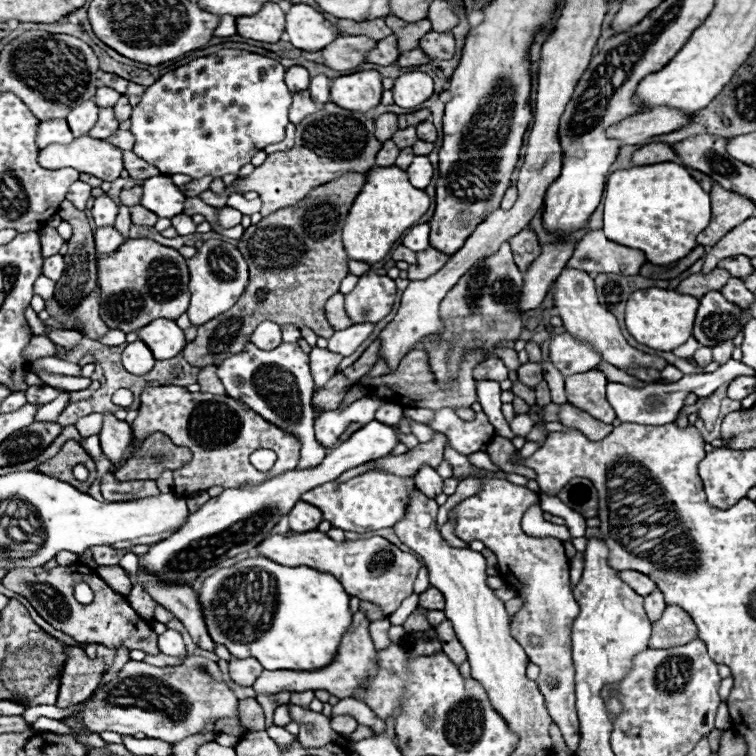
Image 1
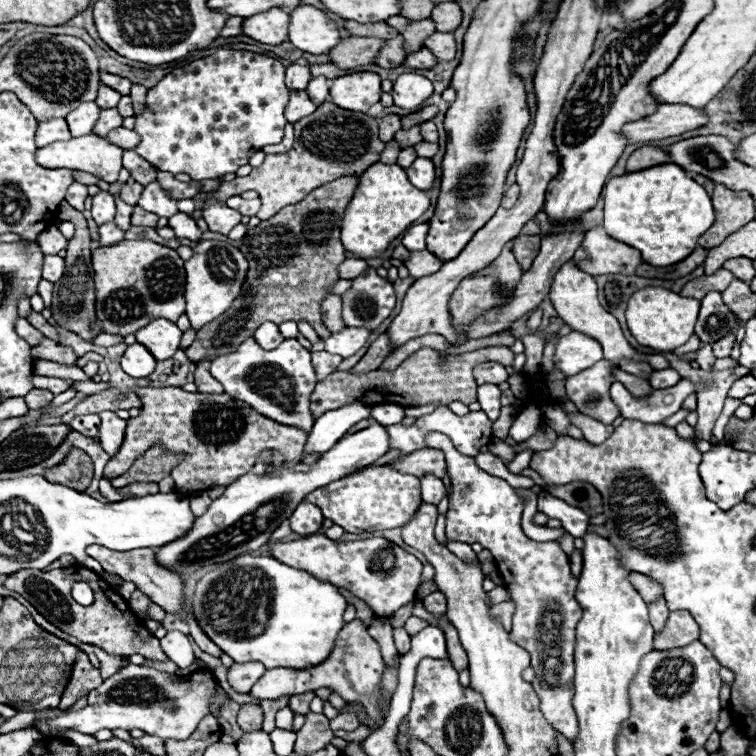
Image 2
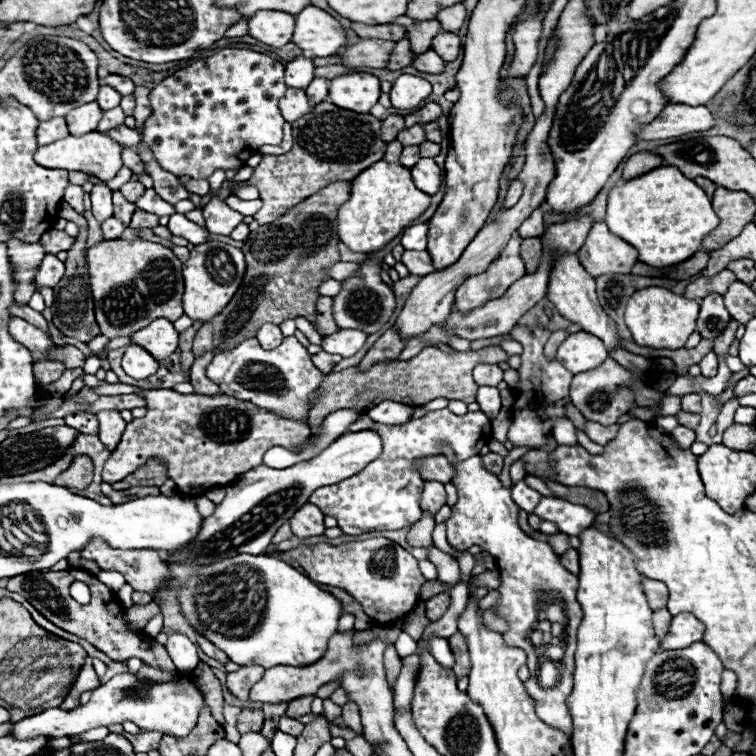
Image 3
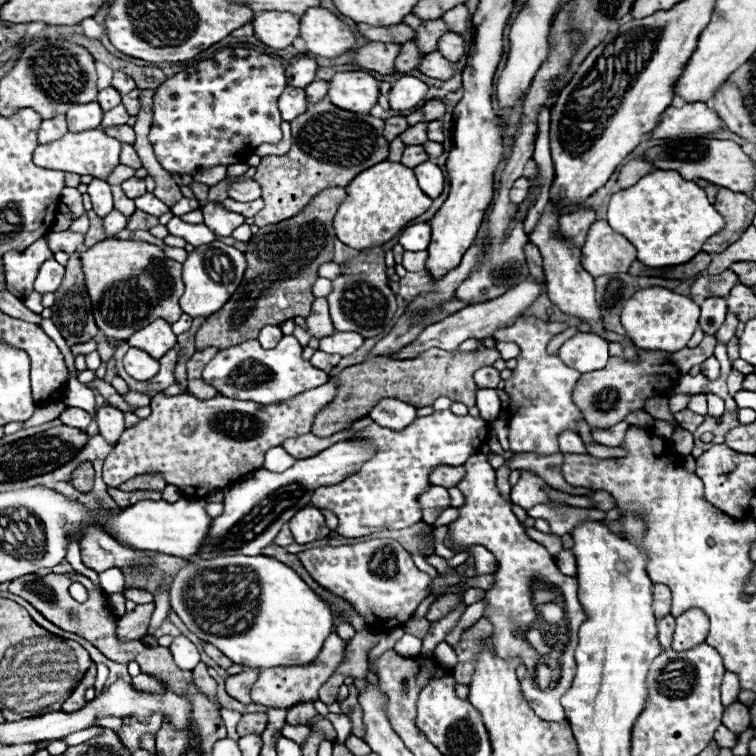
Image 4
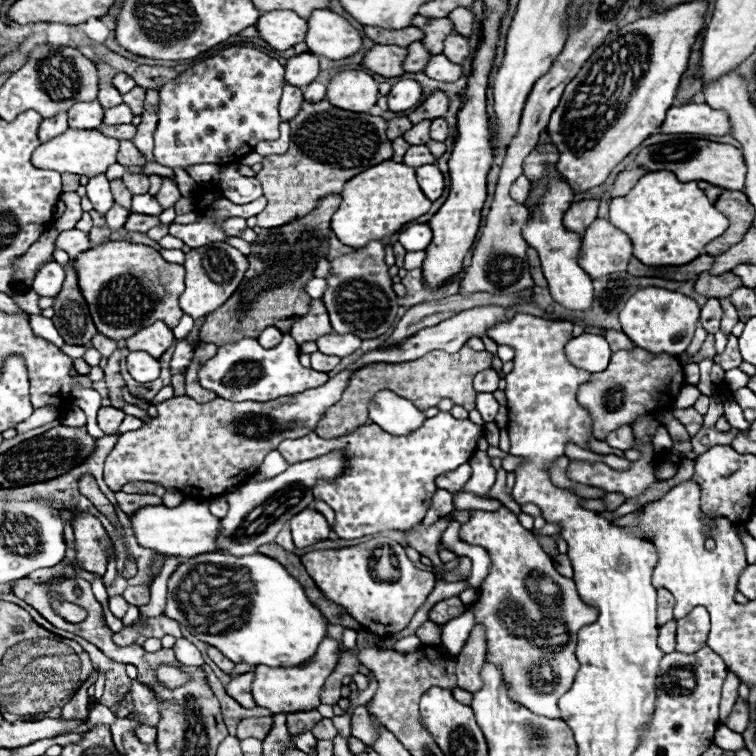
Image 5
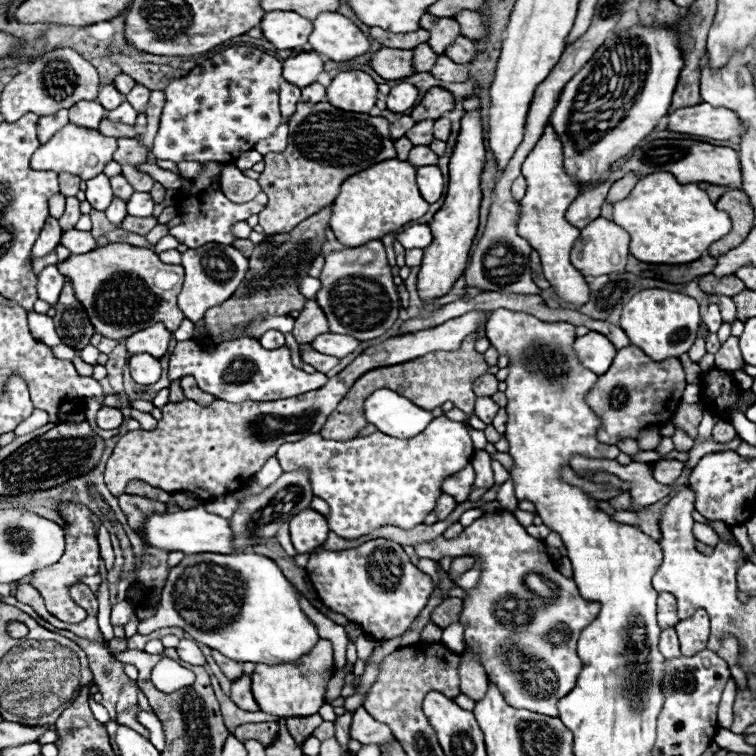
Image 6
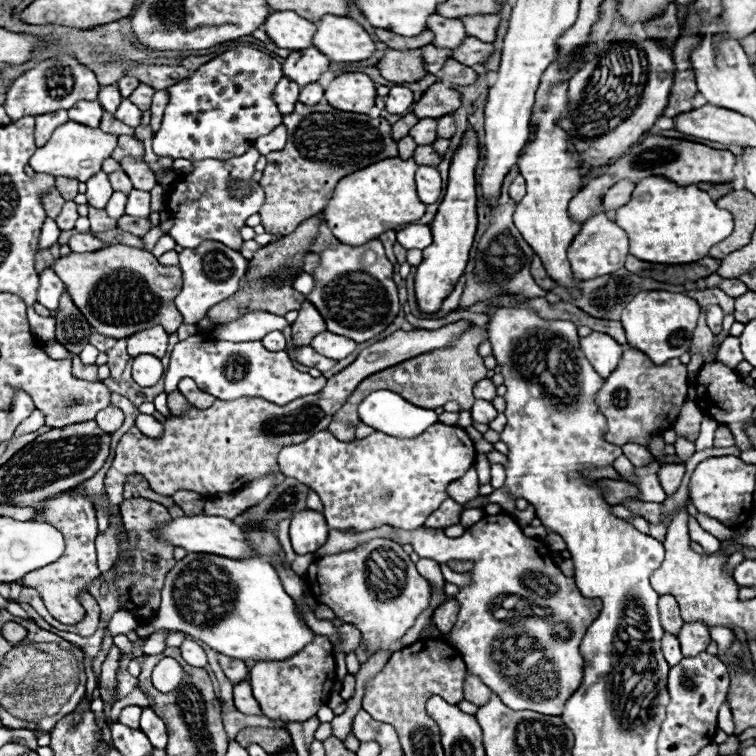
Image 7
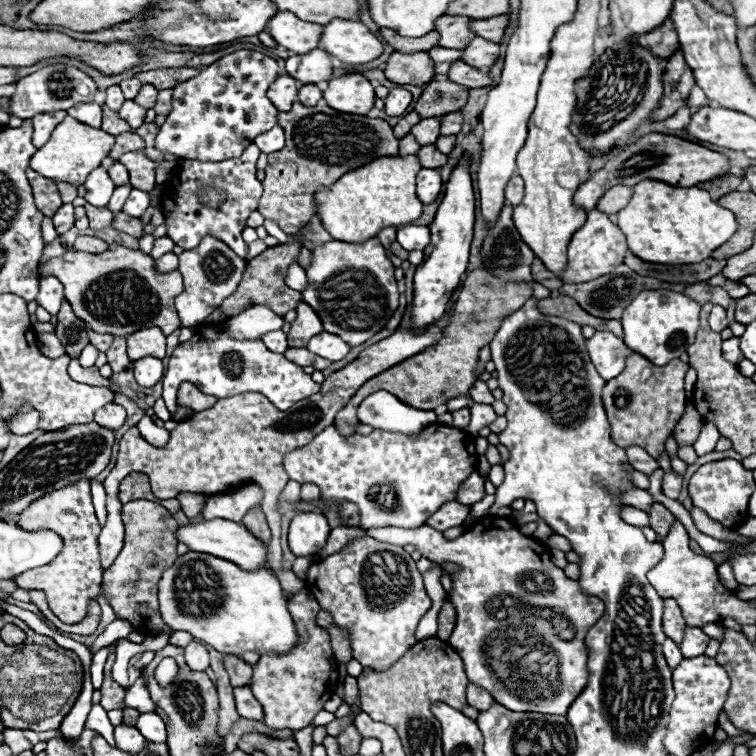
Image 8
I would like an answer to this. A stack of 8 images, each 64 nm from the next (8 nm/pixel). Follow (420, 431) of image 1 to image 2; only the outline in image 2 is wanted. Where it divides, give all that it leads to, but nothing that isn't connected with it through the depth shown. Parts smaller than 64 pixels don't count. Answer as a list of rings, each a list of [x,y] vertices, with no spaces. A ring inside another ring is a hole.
[[[428,434],[426,444],[430,448],[440,448],[446,454],[448,474],[452,478],[452,494],[450,494],[450,510],[446,514],[446,536],[448,539],[464,544],[482,544],[486,550],[492,552],[498,572],[504,580],[504,588],[508,590],[510,600],[514,602],[514,616],[512,616],[512,630],[510,640],[520,644],[532,656],[532,668],[536,670],[536,678],[532,686],[540,698],[540,712],[552,724],[554,730],[562,732],[570,742],[578,734],[578,722],[572,708],[574,696],[574,630],[582,616],[582,608],[578,606],[574,592],[578,586],[578,578],[570,574],[568,556],[560,550],[558,542],[534,542],[530,540],[520,526],[522,518],[522,500],[518,498],[516,490],[502,478],[490,476],[488,472],[476,466],[476,460],[470,456],[460,456],[452,442],[444,434]],[[548,606],[556,606],[560,616],[560,666],[558,666],[558,684],[548,686],[542,680],[544,658],[548,644],[540,640],[540,624],[548,610]]]

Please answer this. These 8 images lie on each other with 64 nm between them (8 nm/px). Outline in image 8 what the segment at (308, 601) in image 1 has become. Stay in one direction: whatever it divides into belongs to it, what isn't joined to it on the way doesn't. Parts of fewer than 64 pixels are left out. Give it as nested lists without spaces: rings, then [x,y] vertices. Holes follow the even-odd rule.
[[[190,550],[184,556],[176,558],[176,562],[162,574],[158,584],[158,598],[160,598],[162,620],[170,628],[190,632],[196,640],[210,644],[218,652],[242,656],[244,652],[266,654],[274,650],[278,654],[284,654],[296,646],[298,634],[294,630],[294,622],[288,612],[288,600],[284,600],[280,582],[270,570],[244,572],[228,560]]]

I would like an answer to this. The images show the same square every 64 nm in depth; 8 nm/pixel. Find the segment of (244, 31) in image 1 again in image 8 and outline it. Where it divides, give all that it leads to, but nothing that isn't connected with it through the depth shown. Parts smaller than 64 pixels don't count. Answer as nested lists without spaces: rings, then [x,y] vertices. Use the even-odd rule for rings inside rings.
[[[278,12],[270,20],[270,36],[294,54],[304,54],[308,50],[312,52],[314,48],[318,48],[320,32],[320,24],[304,22],[296,18],[292,12]]]

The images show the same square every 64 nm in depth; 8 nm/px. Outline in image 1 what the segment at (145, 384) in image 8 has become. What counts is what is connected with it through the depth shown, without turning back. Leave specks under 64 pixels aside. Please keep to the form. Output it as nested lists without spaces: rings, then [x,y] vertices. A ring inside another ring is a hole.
[[[140,340],[128,344],[126,350],[122,352],[122,364],[124,364],[124,368],[130,374],[136,374],[136,376],[142,376],[142,374],[150,372],[154,362],[156,360],[154,360],[150,348],[144,342],[140,342]]]

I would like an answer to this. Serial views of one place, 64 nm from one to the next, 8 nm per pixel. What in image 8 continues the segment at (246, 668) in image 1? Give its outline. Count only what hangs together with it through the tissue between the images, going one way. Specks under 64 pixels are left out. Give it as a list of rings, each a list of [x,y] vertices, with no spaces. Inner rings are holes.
[[[248,686],[244,688],[234,688],[234,696],[236,696],[236,708],[238,708],[238,714],[242,718],[248,718],[248,720],[262,720],[262,706],[260,702],[252,696],[252,690]]]

